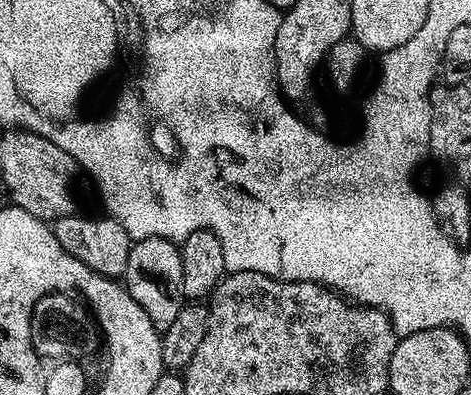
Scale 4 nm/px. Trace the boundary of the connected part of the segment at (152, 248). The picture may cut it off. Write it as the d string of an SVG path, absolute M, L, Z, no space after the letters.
M142 238L132 243L123 283L133 300L145 310L159 331L173 324L174 317L184 306L183 285L181 284L181 258L179 246L164 238Z

